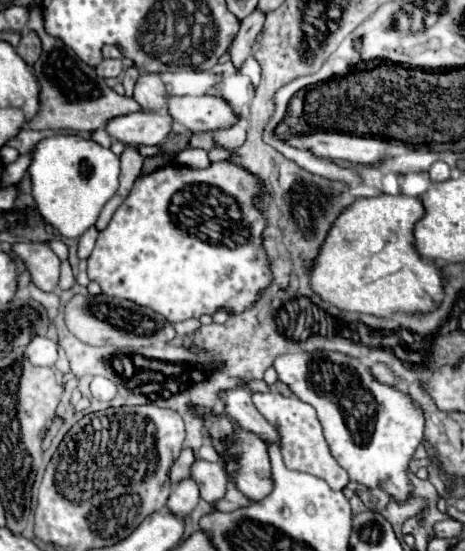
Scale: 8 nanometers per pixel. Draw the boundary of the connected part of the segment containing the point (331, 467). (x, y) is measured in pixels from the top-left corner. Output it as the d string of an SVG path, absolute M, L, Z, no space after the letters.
M278 391L252 393L252 403L270 423L274 423L278 427L278 431L282 435L282 443L280 443L282 449L280 451L282 451L282 457L284 457L284 463L286 463L288 469L316 475L316 477L324 479L332 489L344 489L348 485L348 473L330 455L330 449L328 449L326 439L324 439L322 425L318 421L316 409L312 405L308 405L300 399L282 397Z

